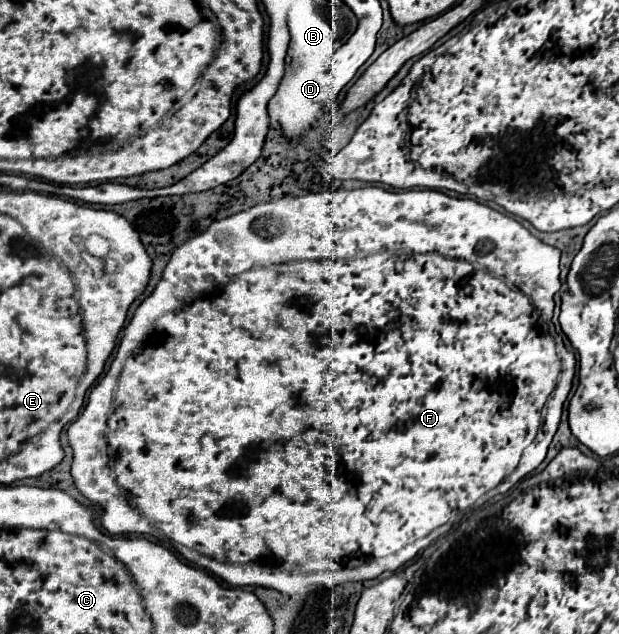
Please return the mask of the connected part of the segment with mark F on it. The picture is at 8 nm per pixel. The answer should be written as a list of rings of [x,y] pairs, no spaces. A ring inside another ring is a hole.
[[[364,187],[364,189],[354,189],[354,191],[340,189],[326,190],[318,193],[310,192],[308,195],[304,195],[304,197],[284,197],[284,199],[274,201],[274,203],[256,205],[254,209],[248,209],[248,211],[236,213],[232,217],[214,221],[204,233],[188,239],[184,245],[180,245],[172,253],[172,257],[170,257],[170,261],[168,261],[168,265],[166,265],[166,269],[162,273],[162,279],[160,279],[158,287],[154,289],[154,293],[150,297],[146,297],[138,305],[130,325],[124,329],[120,345],[116,349],[116,357],[114,357],[110,369],[94,385],[94,389],[90,391],[88,405],[84,407],[80,417],[68,427],[68,441],[70,441],[72,451],[74,451],[72,479],[76,483],[76,489],[84,497],[88,497],[94,505],[98,505],[102,509],[102,525],[104,525],[104,529],[108,533],[112,533],[112,535],[124,535],[124,533],[151,535],[152,525],[153,532],[155,531],[154,534],[156,534],[159,541],[168,541],[170,547],[189,563],[214,573],[216,577],[220,577],[226,583],[233,585],[232,587],[268,587],[268,593],[280,593],[278,595],[280,599],[284,599],[284,597],[304,597],[306,599],[309,594],[325,585],[338,585],[338,583],[346,583],[346,581],[374,579],[374,577],[378,577],[384,571],[395,572],[407,562],[413,560],[420,551],[431,545],[441,535],[458,526],[460,522],[464,521],[472,513],[475,507],[481,506],[497,496],[506,494],[544,461],[548,445],[550,445],[550,441],[552,441],[556,429],[558,429],[558,421],[560,421],[560,413],[562,413],[562,403],[564,403],[564,399],[566,399],[566,395],[568,395],[568,391],[572,387],[572,375],[575,375],[577,363],[574,351],[567,349],[563,342],[560,341],[558,333],[554,331],[554,323],[552,323],[554,295],[562,287],[558,261],[560,261],[560,251],[556,247],[550,247],[550,245],[542,243],[540,239],[536,239],[516,219],[512,219],[512,217],[508,217],[508,215],[504,215],[504,213],[500,213],[500,211],[496,211],[496,209],[484,205],[484,203],[468,199],[467,196],[450,197],[450,195],[434,189],[386,191],[382,187]]]

